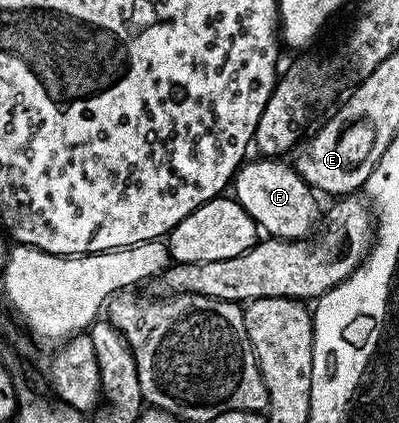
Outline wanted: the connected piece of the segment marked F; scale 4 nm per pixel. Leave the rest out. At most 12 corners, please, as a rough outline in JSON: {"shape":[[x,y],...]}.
{"shape":[[254,157],[232,197],[270,238],[307,238],[312,186],[288,161]]}

